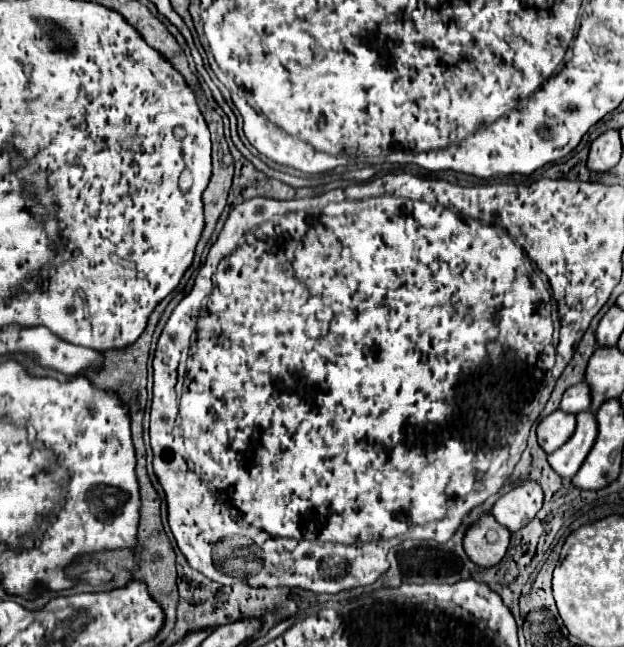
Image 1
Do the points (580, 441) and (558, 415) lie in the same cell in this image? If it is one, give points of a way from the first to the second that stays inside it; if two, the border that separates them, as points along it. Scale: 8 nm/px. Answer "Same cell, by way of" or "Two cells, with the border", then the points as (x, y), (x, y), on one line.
Two cells, with the border (548, 455), (555, 452), (555, 450), (561, 448), (561, 446), (563, 446), (563, 444), (566, 444), (567, 440), (571, 438), (576, 428), (576, 415)

